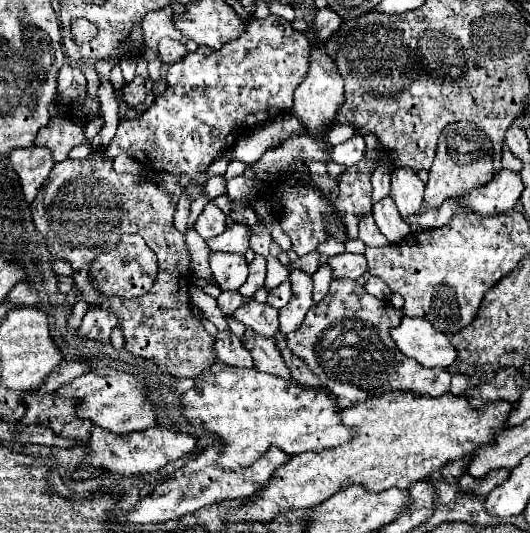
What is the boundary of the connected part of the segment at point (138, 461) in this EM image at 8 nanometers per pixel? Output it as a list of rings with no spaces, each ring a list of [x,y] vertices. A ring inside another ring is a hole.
[[[92,426],[90,430],[90,440],[88,446],[92,450],[90,460],[84,462],[84,472],[74,474],[72,478],[90,478],[94,476],[98,470],[110,470],[114,474],[122,474],[122,476],[130,476],[130,474],[144,474],[144,472],[154,472],[166,466],[166,462],[174,462],[180,460],[188,454],[192,454],[198,448],[198,438],[190,436],[190,434],[182,434],[182,432],[174,432],[168,428],[148,428],[142,432],[130,432],[130,434],[114,434],[114,432],[106,432],[98,426]]]

